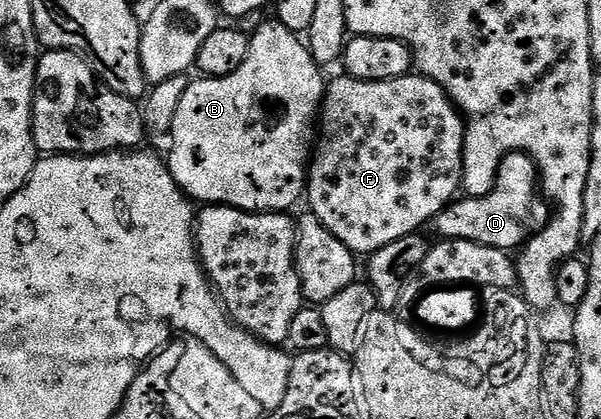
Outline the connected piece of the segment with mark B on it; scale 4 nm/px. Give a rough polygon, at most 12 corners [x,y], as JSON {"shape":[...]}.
{"shape":[[270,18],[168,133],[191,201],[291,211],[323,69]]}

